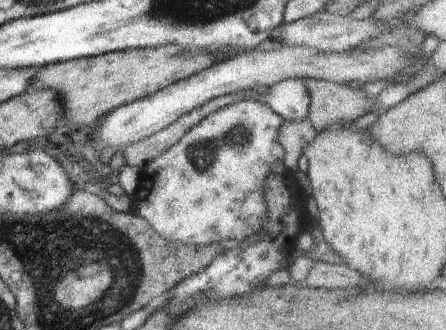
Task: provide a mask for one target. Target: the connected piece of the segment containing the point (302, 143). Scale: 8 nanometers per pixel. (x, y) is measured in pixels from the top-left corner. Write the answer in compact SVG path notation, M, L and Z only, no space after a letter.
M308 119L284 121L279 130L279 142L285 152L283 164L288 170L296 172L301 169L298 160L303 155L304 147L310 145L317 134Z

